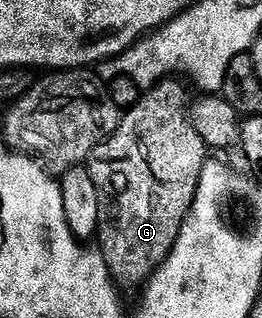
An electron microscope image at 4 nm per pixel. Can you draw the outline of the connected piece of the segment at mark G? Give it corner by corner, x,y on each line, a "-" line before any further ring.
172,77
160,80
150,91
150,95
156,99
141,97
135,105
127,108
111,134
92,150
86,163
98,189
100,202
98,250
108,262
108,272
112,274
113,283
120,289
143,288
166,261
178,241
178,233
192,207
202,169
210,155
209,148
192,124
189,108
186,106
189,102
188,95
184,92
183,85
175,82
180,81

